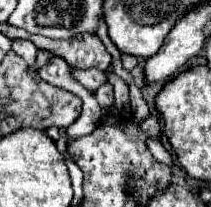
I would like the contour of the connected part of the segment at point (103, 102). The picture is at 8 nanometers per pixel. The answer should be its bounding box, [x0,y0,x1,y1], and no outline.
[94,82,114,108]

